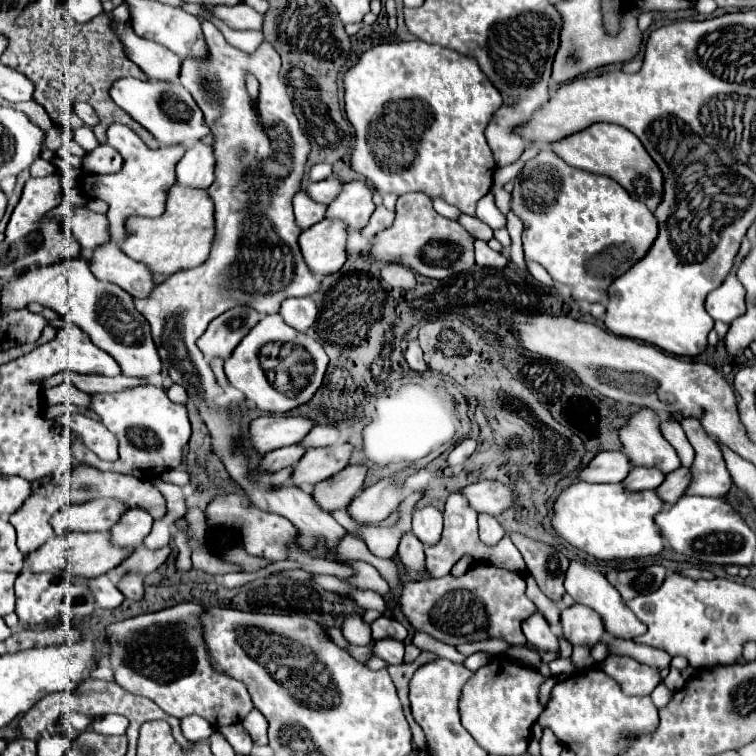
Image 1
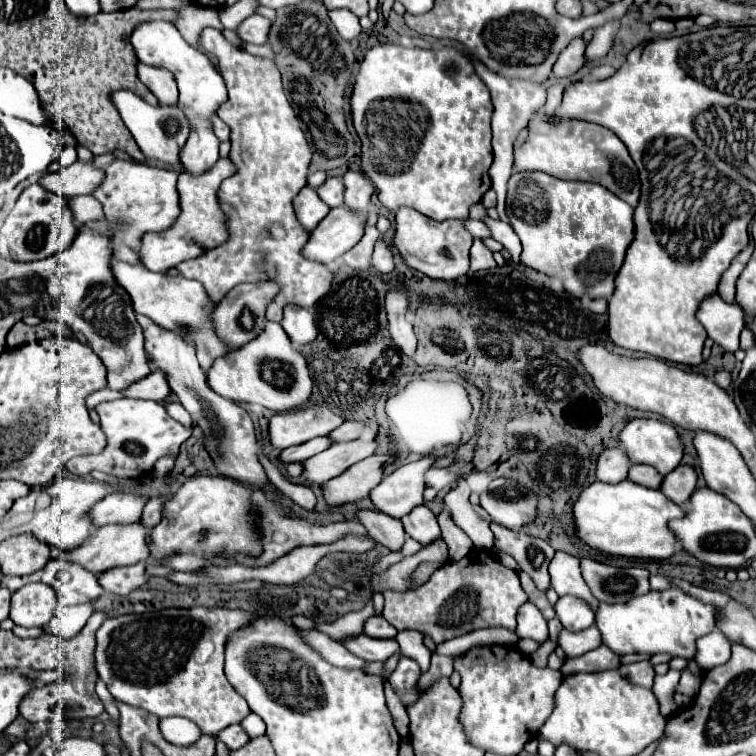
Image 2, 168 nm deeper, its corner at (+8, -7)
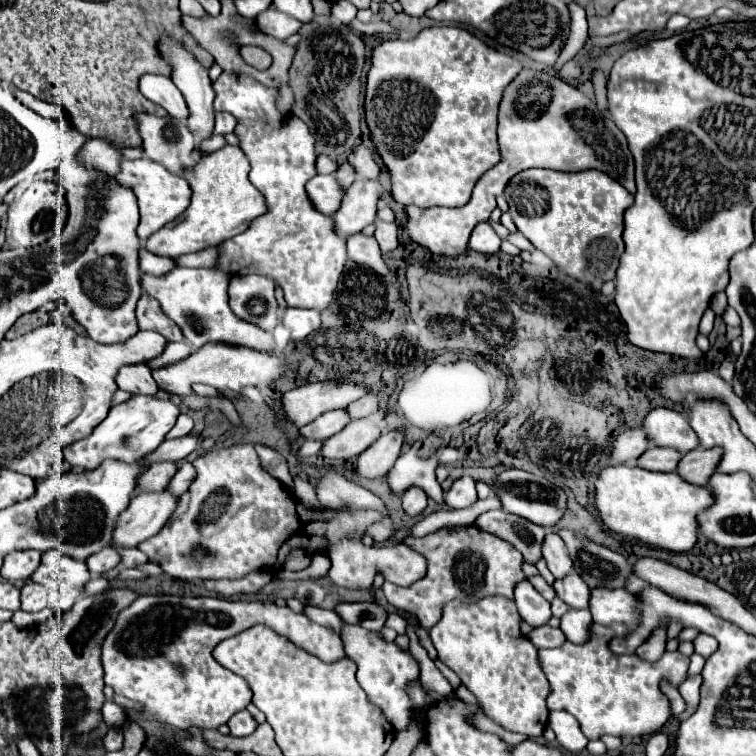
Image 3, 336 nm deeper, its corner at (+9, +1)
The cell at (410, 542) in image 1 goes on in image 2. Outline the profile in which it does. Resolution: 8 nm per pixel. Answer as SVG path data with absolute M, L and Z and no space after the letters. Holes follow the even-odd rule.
M363 510L357 516L375 542L381 542L391 552L401 550L401 546L405 542L405 530L397 518L391 518L383 512L375 512L375 510Z

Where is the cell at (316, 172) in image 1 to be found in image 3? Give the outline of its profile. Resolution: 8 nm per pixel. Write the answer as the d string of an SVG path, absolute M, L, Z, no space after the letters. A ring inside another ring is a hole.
M320 154L320 156L318 156L316 166L318 166L318 174L332 174L332 172L336 172L336 170L338 170L338 164L336 164L332 158L324 156L324 154Z

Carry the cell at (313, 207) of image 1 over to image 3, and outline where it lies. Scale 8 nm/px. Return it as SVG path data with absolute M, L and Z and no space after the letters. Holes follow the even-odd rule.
M330 174L330 176L314 176L308 186L308 196L310 200L314 202L314 206L322 212L322 214L336 214L336 210L340 208L342 204L342 198L346 194L346 190L340 186L340 182L336 182L336 176Z

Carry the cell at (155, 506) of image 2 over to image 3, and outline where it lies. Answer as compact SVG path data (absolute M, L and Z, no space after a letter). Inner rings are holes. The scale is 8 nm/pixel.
M186 460L182 464L182 468L176 472L176 476L172 478L172 482L168 484L168 490L174 492L176 496L180 496L180 494L184 494L184 490L188 490L188 486L192 484L192 478L196 478L196 470L194 470L192 462Z

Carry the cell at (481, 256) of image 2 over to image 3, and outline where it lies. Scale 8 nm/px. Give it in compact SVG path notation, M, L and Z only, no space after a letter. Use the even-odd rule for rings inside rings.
M480 222L470 236L470 248L480 254L494 254L500 248L500 236L494 232L490 222Z

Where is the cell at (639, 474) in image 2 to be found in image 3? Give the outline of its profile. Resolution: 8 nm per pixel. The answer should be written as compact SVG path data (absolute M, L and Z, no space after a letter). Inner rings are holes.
M650 446L640 458L638 466L646 470L660 470L660 472L672 472L678 468L682 454L672 448L660 448L660 446Z

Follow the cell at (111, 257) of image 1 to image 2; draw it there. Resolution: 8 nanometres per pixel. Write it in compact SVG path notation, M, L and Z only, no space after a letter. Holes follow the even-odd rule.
M111 260L111 270L113 270L113 278L115 282L131 296L133 302L133 310L137 314L149 316L153 322L157 322L159 326L167 328L167 330L185 330L185 326L193 326L193 340L197 346L197 360L201 364L201 368L207 372L209 366L213 366L213 362L221 356L227 354L227 346L213 334L211 330L211 312L213 312L213 304L207 300L207 294L203 290L203 286L195 280L187 280L183 276L167 276L167 274L155 274L145 270L141 264L127 264L121 260Z

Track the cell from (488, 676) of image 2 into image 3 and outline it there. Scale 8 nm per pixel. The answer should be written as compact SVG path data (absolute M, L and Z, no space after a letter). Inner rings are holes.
M496 594L496 598L482 598L472 604L460 600L448 602L440 622L428 634L438 652L438 660L460 676L488 718L506 730L540 738L548 724L550 710L546 696L550 694L550 684L540 668L536 646L520 632L520 622L516 602Z

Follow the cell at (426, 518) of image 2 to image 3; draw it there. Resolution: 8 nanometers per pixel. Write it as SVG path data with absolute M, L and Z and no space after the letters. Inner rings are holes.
M410 486L402 494L402 506L410 516L418 516L426 508L426 500L428 500L428 496L418 486Z

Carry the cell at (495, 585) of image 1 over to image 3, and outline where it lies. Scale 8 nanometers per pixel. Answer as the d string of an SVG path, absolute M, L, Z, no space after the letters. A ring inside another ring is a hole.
M476 524L444 526L422 538L406 536L402 544L424 554L428 564L426 576L408 588L396 586L392 582L384 582L382 590L386 600L394 608L414 612L418 616L420 626L426 630L440 620L442 606L446 602L454 598L460 598L462 602L476 602L484 596L494 596L494 594L512 598L512 590L516 582L526 578L522 572L522 562L524 562L522 554L512 544L502 542L498 536L486 534Z

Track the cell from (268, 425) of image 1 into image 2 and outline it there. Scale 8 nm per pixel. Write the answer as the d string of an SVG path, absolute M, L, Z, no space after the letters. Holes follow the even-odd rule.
M319 406L275 414L269 420L269 442L273 448L283 450L313 440L317 436L327 436L341 422L341 416Z

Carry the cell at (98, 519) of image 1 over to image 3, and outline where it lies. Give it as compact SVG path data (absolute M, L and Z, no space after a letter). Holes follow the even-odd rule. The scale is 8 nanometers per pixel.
M154 462L154 464L148 468L148 472L140 476L140 490L138 490L136 494L140 494L140 492L152 492L152 490L156 490L156 492L158 492L158 490L164 490L164 488L168 486L168 482L172 480L172 476L176 474L176 470L178 470L176 462Z

